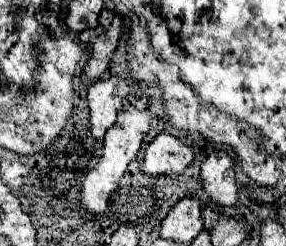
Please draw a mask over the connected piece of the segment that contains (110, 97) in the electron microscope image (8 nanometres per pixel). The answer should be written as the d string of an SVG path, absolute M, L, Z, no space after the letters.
M110 76L88 88L88 108L94 138L104 138L106 130L116 122L118 112L124 108L124 100L130 96L130 92L130 82L124 76Z

